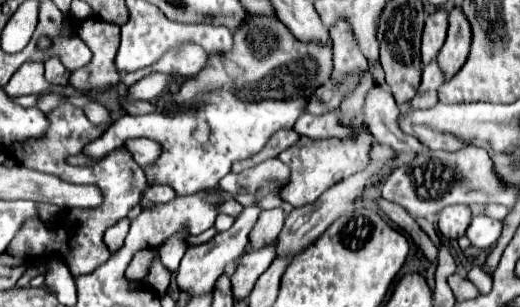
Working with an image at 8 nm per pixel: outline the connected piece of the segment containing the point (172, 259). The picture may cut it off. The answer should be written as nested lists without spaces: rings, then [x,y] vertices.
[[[181,229],[181,231],[173,233],[169,239],[165,239],[165,241],[161,243],[161,247],[159,247],[159,257],[161,257],[161,261],[165,263],[165,267],[167,267],[169,271],[177,271],[179,261],[181,261],[181,257],[185,255],[185,251],[187,251],[187,247],[189,247],[189,245],[185,245],[187,237],[189,237],[189,231],[187,231],[187,229]]]

